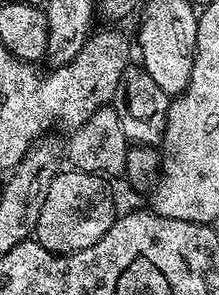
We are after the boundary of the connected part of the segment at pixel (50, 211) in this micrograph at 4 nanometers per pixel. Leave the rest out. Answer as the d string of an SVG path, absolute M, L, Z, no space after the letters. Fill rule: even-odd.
M61 171L46 191L46 203L42 203L42 215L34 230L34 240L52 253L77 253L102 239L118 216L112 202L109 182L94 173ZM68 172L68 173L67 173Z

